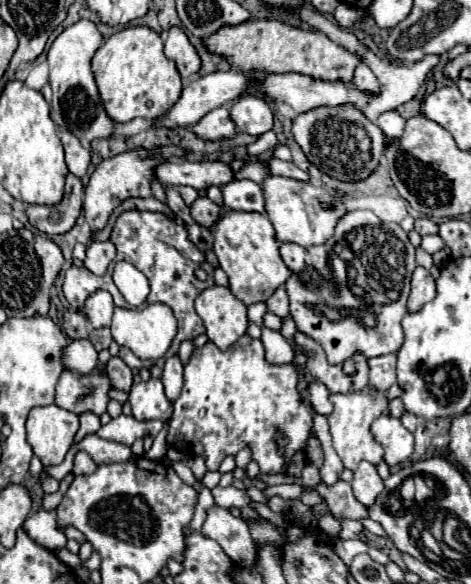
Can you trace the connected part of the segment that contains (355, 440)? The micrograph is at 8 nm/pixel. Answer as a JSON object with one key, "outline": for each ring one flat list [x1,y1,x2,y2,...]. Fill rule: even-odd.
{"outline":[[352,391,352,393,344,393,344,395,330,395,330,401,334,405,332,415,328,417,330,435,334,441,334,449,336,449,338,457,342,459,344,467,350,471,356,471,356,465,360,465,360,461,378,465,384,459,384,449,374,441,374,437,370,433,370,425,386,409,388,397,378,391,360,391,360,393]]}

